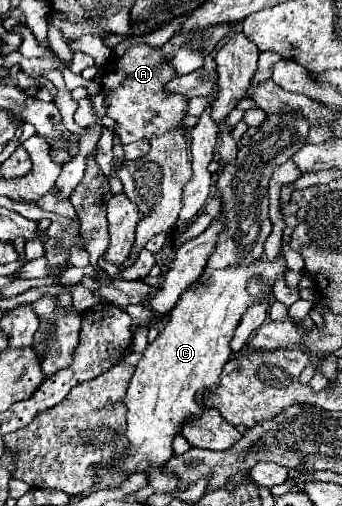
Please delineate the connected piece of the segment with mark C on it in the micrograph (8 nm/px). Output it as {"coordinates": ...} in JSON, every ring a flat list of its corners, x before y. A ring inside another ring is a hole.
{"coordinates":[[278,258,276,262,264,260,250,266,230,266,226,270,214,272,208,284,200,282,196,288,190,286,172,310,170,324,162,330,156,340,144,350,144,358,138,362,132,374,124,398,126,406,126,456,112,470,114,474,130,476,138,472,140,462,150,462,164,466,172,456,172,440,180,434,188,420,200,418,204,410,204,398,196,400,196,394,206,396,214,392,220,380,220,372,228,362,232,350,230,340,242,314,256,300,248,294,246,286,252,276,258,276,264,284,274,284,280,274,284,274,286,262]]}

